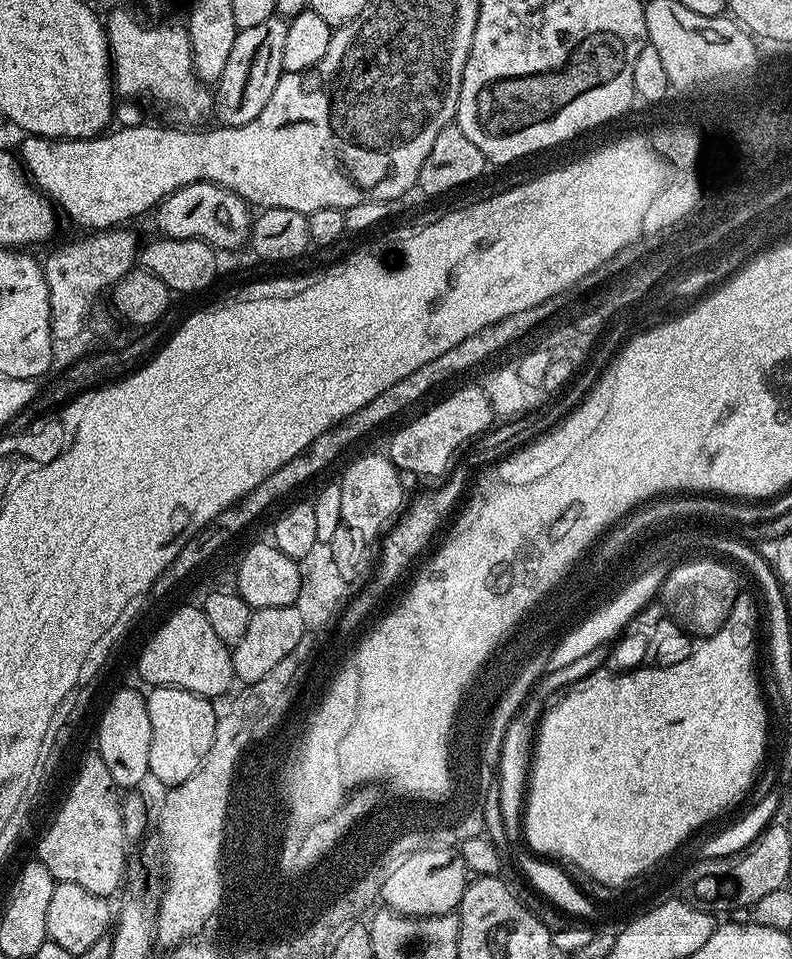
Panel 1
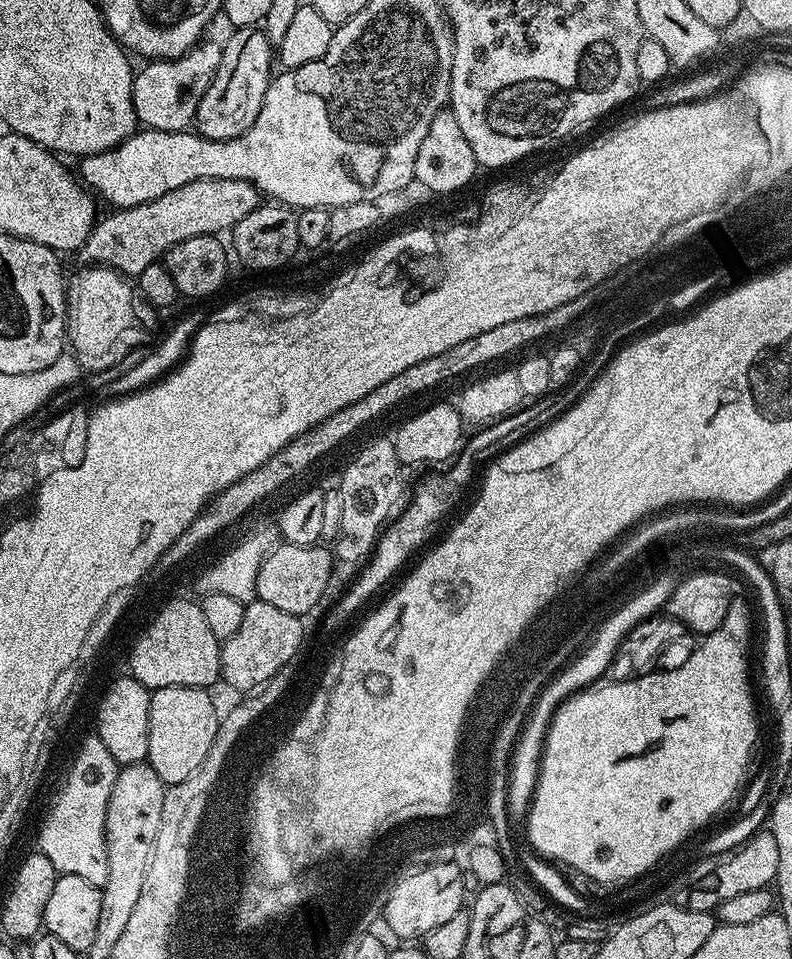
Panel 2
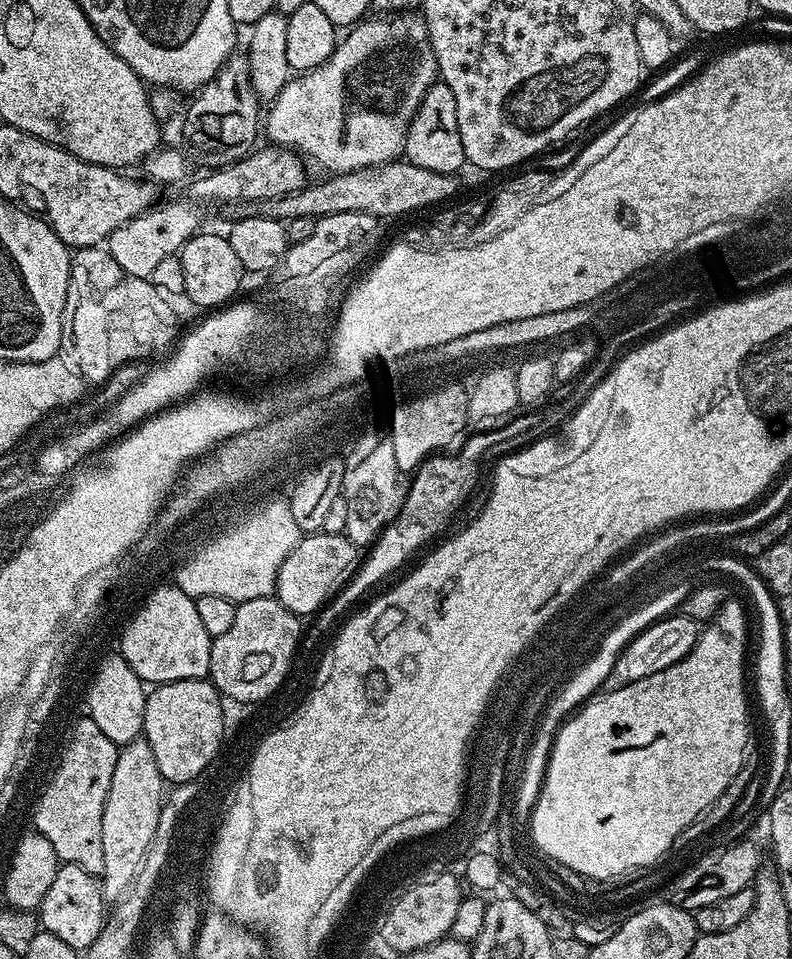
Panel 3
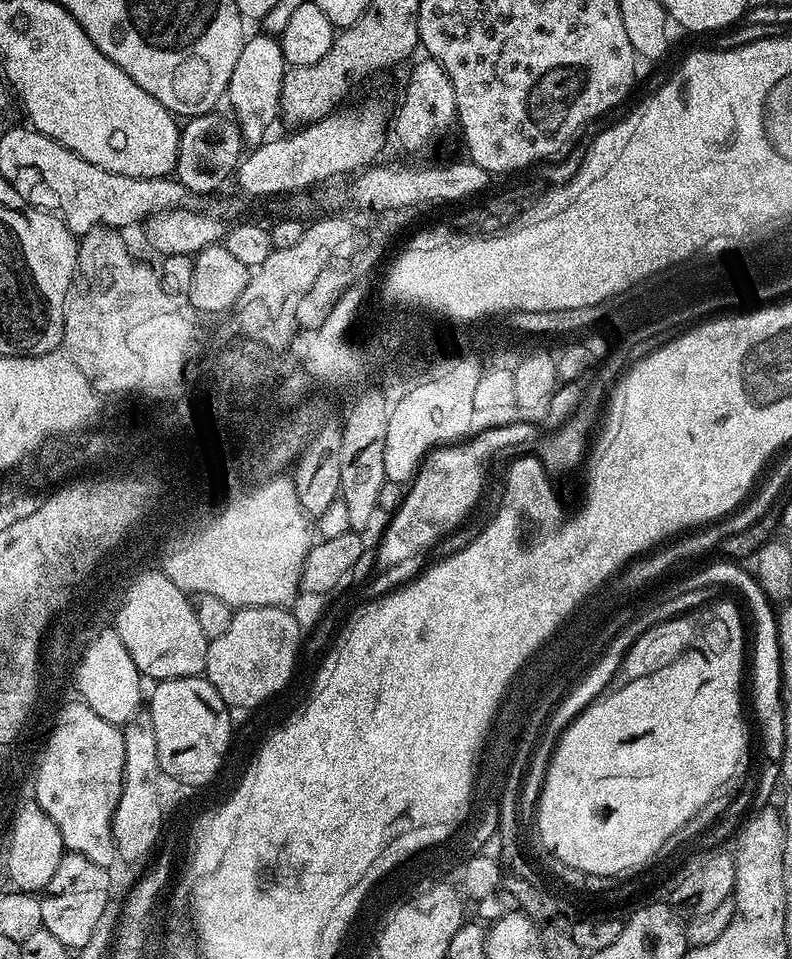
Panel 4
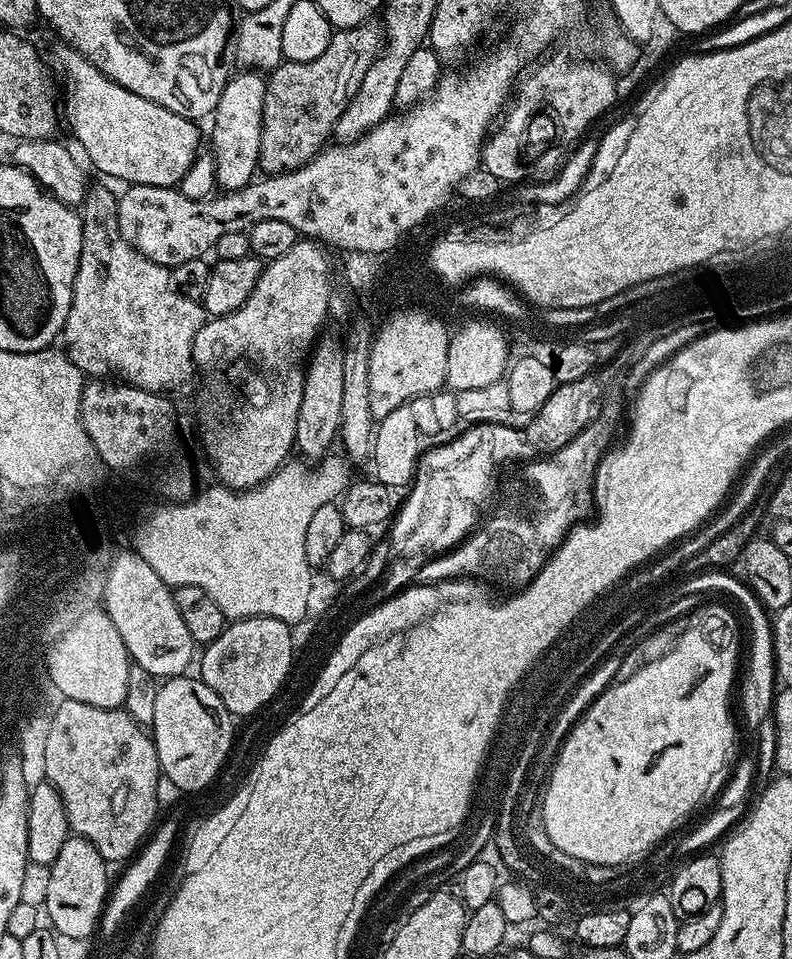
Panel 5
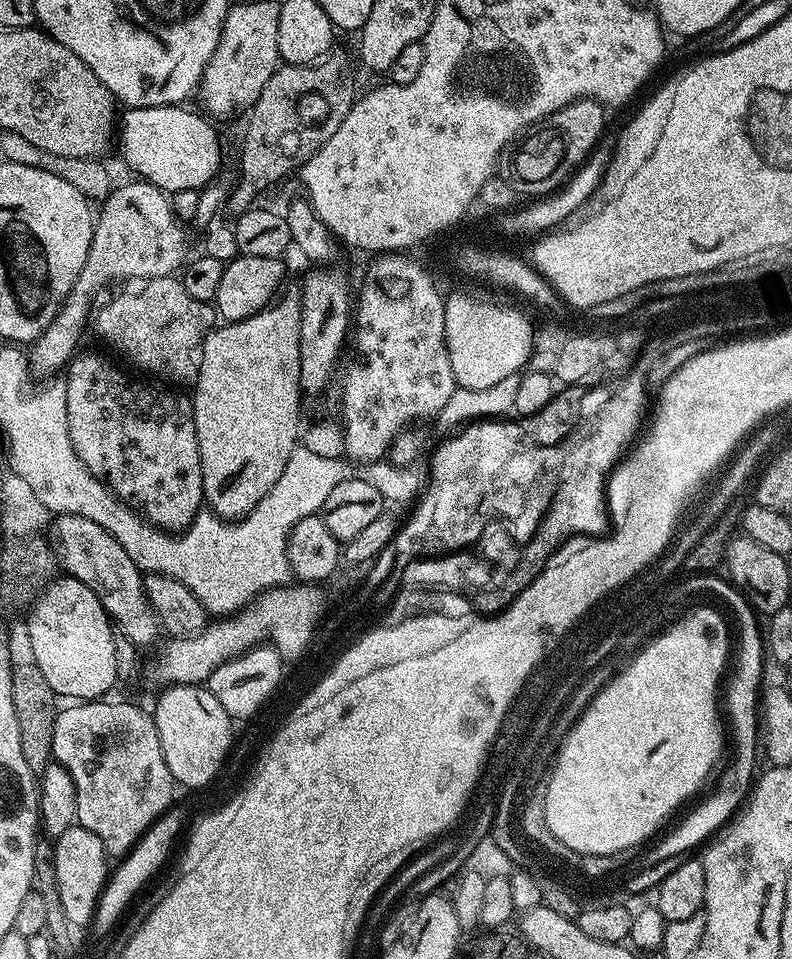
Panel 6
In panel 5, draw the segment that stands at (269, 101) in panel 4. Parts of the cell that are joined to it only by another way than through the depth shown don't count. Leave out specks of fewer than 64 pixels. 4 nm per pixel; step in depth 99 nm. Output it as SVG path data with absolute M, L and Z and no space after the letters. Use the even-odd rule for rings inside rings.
M240 70L240 73L238 72L229 75L226 86L222 90L222 98L218 98L216 111L210 117L210 123L212 123L212 148L210 150L216 159L216 174L220 178L224 178L224 176L252 178L257 175L259 169L266 80L256 70Z

